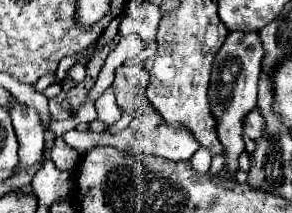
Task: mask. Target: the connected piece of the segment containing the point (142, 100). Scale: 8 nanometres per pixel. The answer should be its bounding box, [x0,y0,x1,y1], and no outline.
[111,66,199,162]

